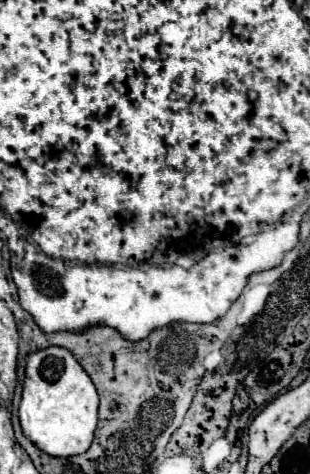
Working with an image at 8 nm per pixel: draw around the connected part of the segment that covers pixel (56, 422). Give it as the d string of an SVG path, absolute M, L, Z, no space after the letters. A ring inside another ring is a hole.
M52 346L28 356L18 418L24 436L52 458L78 456L90 448L98 422L98 392L70 350Z

